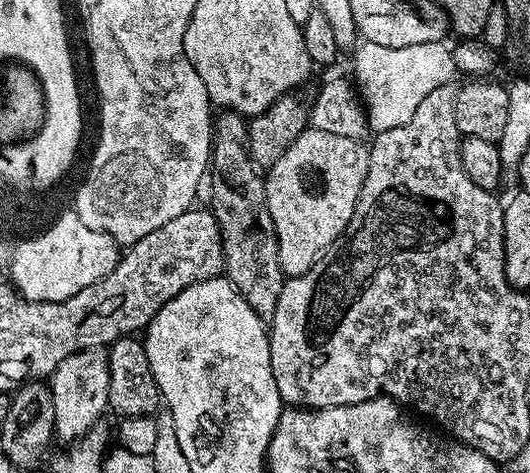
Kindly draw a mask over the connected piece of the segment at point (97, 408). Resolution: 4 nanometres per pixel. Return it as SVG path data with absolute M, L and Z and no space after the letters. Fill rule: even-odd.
M79 349L77 353L68 355L60 367L56 367L53 377L48 384L52 391L54 404L54 436L60 442L73 443L83 437L87 431L99 422L98 417L108 409L108 359L107 350Z

